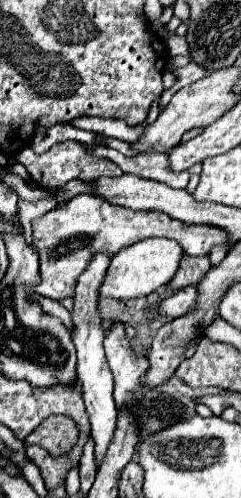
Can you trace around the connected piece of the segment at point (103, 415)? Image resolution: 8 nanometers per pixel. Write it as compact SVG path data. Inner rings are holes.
M98 251L96 257L90 259L88 267L82 271L82 275L76 281L76 289L74 289L74 307L72 307L72 341L76 347L76 355L78 355L78 381L82 385L82 399L86 403L86 411L90 415L90 423L92 423L92 437L96 441L96 461L98 465L104 459L106 447L112 439L114 427L116 427L116 403L112 399L112 389L114 389L114 381L112 381L112 373L106 365L106 357L104 357L104 327L102 327L102 317L98 313L98 291L100 285L104 281L106 269L110 267L112 257L106 251Z

